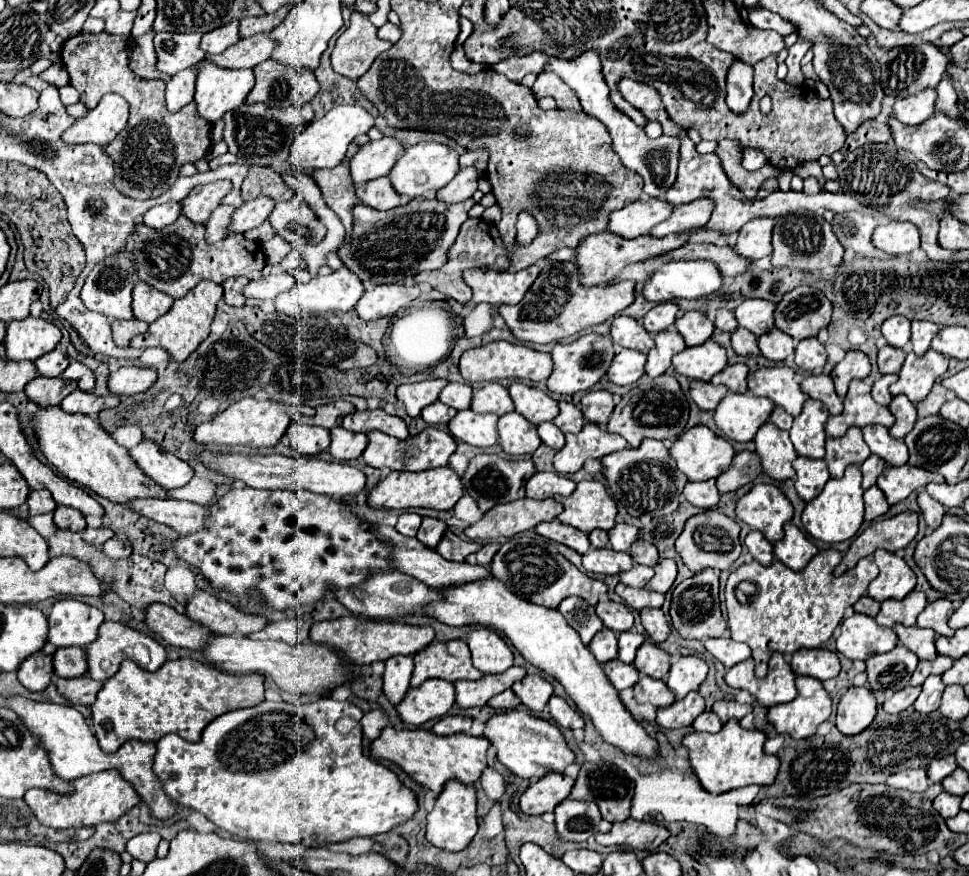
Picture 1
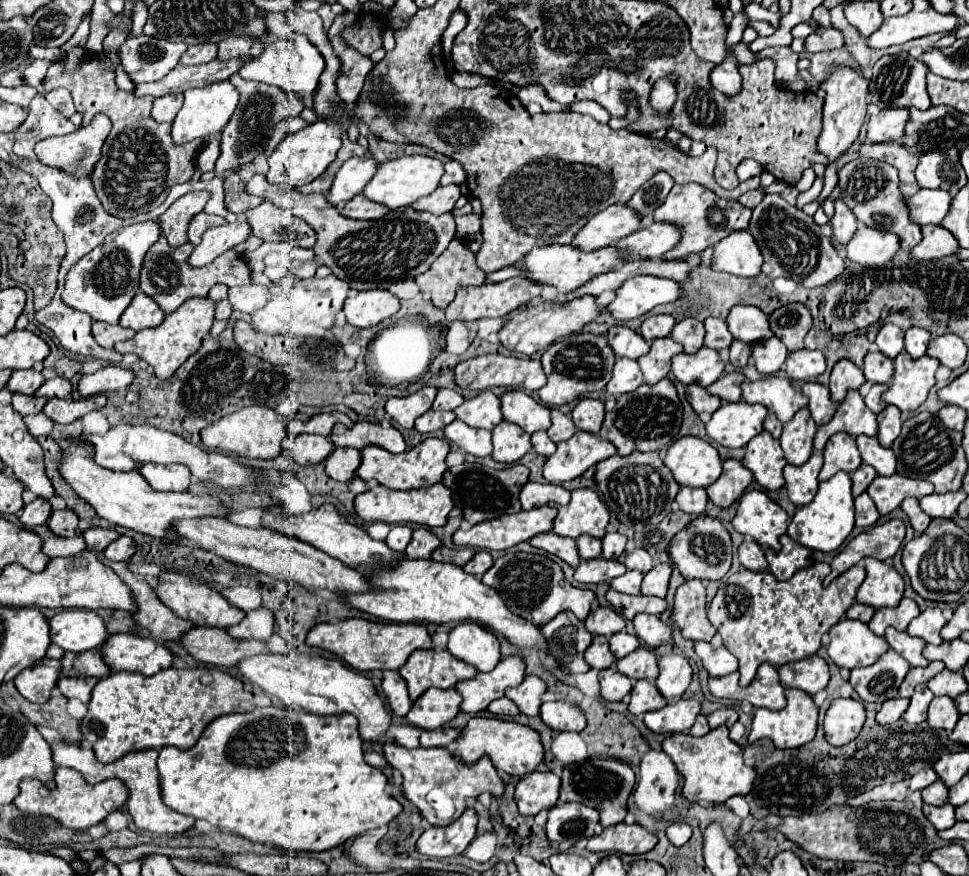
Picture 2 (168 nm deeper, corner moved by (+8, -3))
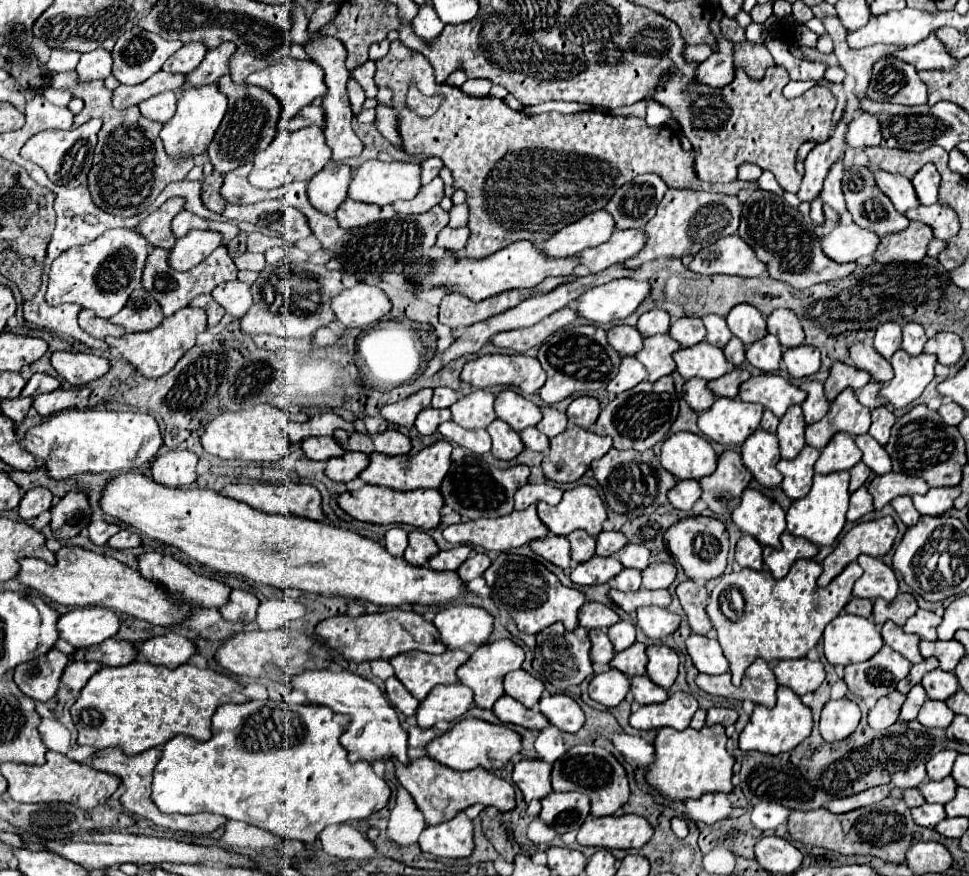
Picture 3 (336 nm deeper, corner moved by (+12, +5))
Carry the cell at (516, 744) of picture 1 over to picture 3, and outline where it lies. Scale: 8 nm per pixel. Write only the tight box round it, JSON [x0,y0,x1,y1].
[426,718,520,770]

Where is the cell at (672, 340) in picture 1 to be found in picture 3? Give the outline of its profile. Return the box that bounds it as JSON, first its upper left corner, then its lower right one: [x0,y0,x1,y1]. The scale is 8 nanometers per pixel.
[636,334,680,382]

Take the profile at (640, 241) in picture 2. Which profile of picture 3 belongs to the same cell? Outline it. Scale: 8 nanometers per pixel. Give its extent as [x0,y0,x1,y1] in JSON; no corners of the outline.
[580,230,644,274]

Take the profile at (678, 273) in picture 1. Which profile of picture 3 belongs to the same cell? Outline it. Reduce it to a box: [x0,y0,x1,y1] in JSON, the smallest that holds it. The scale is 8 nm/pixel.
[574,278,648,324]

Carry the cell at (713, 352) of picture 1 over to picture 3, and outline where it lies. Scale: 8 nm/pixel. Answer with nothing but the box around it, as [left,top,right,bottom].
[674,342,726,382]

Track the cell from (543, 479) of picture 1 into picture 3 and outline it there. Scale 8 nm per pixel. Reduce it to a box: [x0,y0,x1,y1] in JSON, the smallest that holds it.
[514,484,562,510]

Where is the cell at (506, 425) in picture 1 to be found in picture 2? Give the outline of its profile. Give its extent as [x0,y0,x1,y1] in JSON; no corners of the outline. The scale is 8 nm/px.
[492,420,532,464]

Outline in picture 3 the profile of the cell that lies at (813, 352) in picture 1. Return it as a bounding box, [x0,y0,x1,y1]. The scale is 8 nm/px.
[784,344,820,378]

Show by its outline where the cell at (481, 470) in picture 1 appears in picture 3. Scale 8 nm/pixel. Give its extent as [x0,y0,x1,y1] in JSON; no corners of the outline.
[440,456,530,520]

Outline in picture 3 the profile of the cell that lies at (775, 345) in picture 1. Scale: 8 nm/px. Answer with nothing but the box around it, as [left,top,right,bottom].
[746,334,784,372]

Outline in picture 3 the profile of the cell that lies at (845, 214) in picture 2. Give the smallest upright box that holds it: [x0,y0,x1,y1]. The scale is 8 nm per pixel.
[820,158,846,216]

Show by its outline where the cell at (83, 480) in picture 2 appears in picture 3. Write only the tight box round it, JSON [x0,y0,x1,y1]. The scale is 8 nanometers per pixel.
[102,474,466,606]

